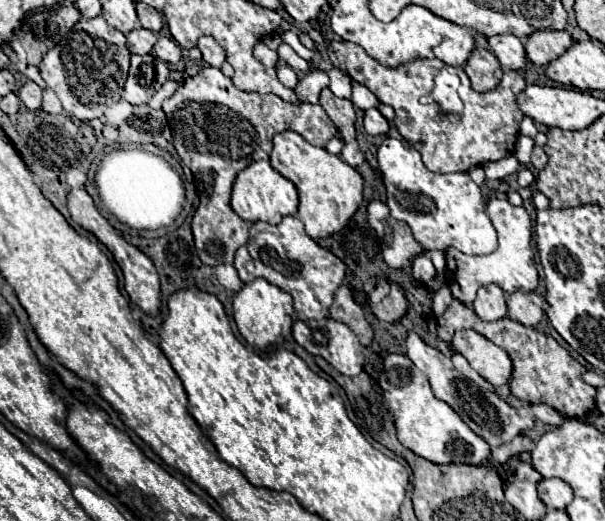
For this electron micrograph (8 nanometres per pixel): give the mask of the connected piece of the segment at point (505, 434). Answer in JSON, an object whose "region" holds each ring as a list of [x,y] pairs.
{"region":[[[409,333],[407,337],[407,357],[415,363],[417,369],[421,369],[433,387],[433,395],[441,401],[445,401],[465,423],[467,427],[485,439],[491,447],[501,447],[505,443],[511,443],[517,435],[525,435],[529,429],[535,427],[533,417],[523,407],[509,405],[499,393],[483,391],[475,381],[465,379],[451,363],[447,355],[443,355],[439,349],[433,349],[425,345],[415,333]]]}

